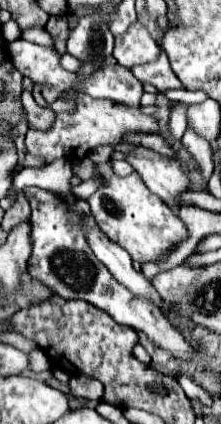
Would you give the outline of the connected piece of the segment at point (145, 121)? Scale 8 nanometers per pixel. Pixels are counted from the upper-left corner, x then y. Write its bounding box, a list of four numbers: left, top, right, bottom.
[26,95,160,163]

